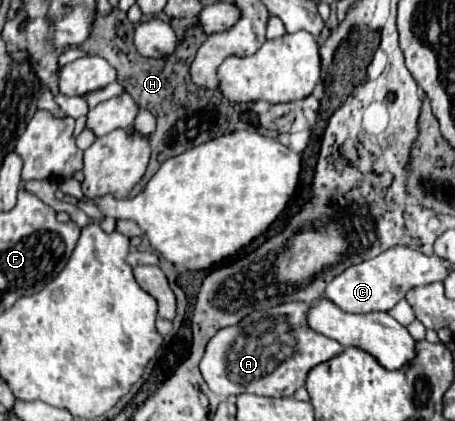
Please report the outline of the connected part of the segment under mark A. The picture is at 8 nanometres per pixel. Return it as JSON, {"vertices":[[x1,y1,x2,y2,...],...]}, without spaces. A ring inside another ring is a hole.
{"vertices":[[288,301,258,313,246,315,238,325,220,329,206,345,200,361,200,373,208,387,224,397,254,393,262,397,292,397,306,385,310,369,334,359,346,347,338,341,316,333,306,321,310,305]]}

